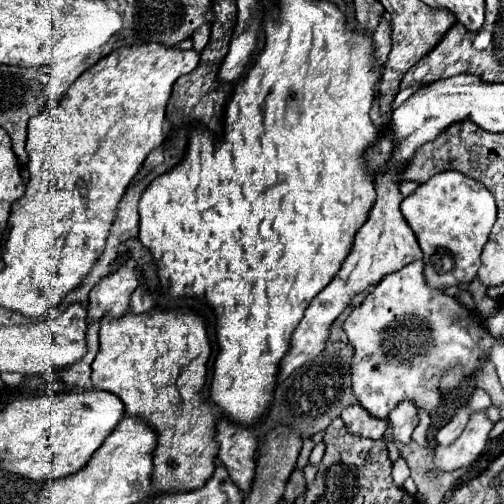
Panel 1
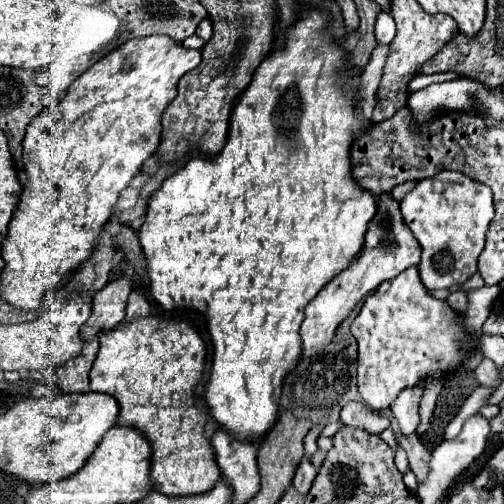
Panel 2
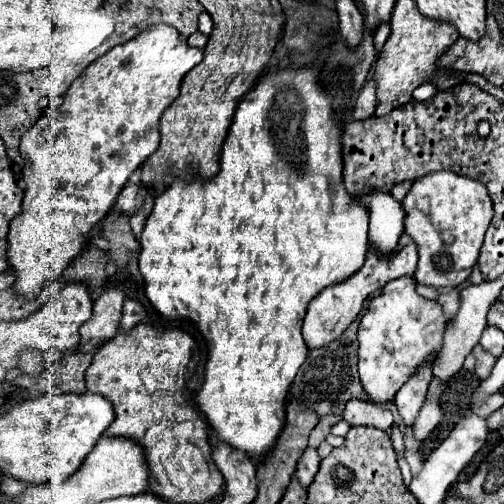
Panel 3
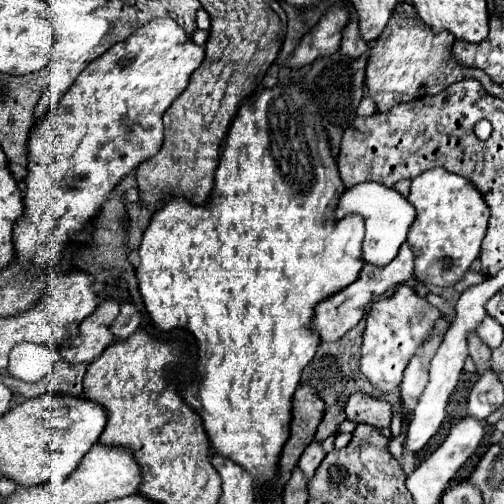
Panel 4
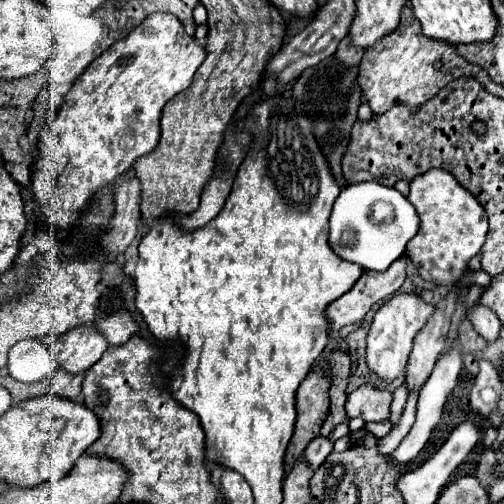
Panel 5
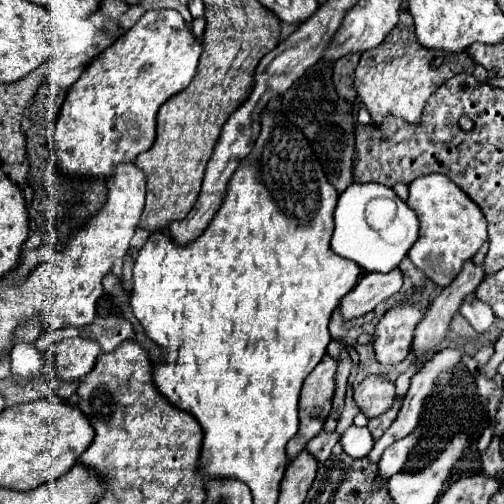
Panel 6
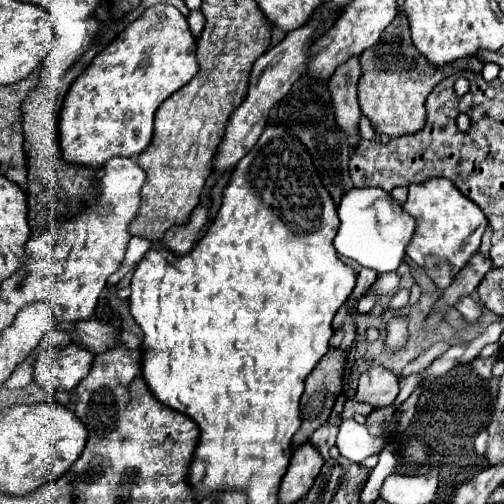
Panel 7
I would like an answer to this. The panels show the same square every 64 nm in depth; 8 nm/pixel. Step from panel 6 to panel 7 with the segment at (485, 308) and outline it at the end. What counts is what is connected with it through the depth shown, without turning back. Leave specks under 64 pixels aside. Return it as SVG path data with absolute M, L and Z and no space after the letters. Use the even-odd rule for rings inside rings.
M466 296L466 301L459 301L458 305L455 305L455 307L461 313L466 322L470 322L470 324L478 322L478 318L481 317L483 311L483 307L470 296Z

